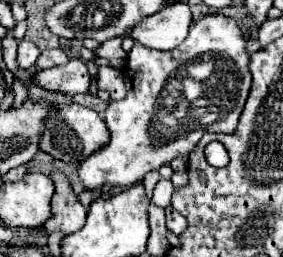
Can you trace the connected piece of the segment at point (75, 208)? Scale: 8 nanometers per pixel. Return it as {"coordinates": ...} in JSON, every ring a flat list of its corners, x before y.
{"coordinates":[[62,174,52,176,56,184,56,194,52,196,52,218,44,224,46,234,62,232,64,236,78,232,86,224,86,208,74,196,70,182]]}

